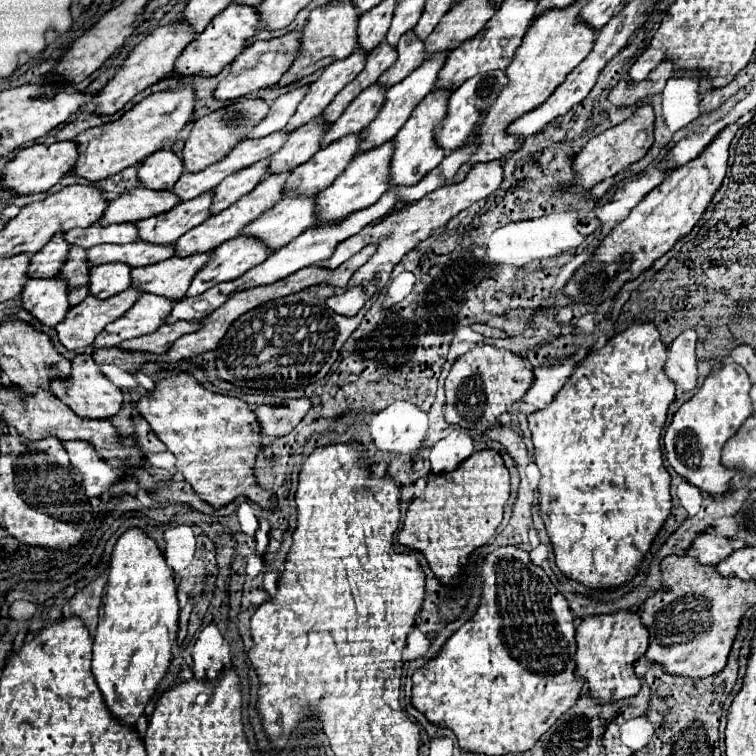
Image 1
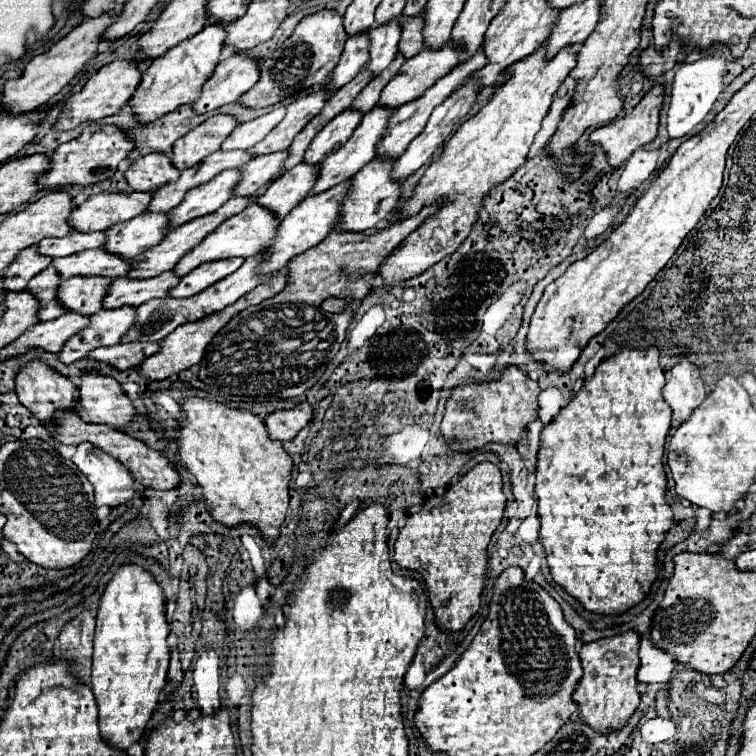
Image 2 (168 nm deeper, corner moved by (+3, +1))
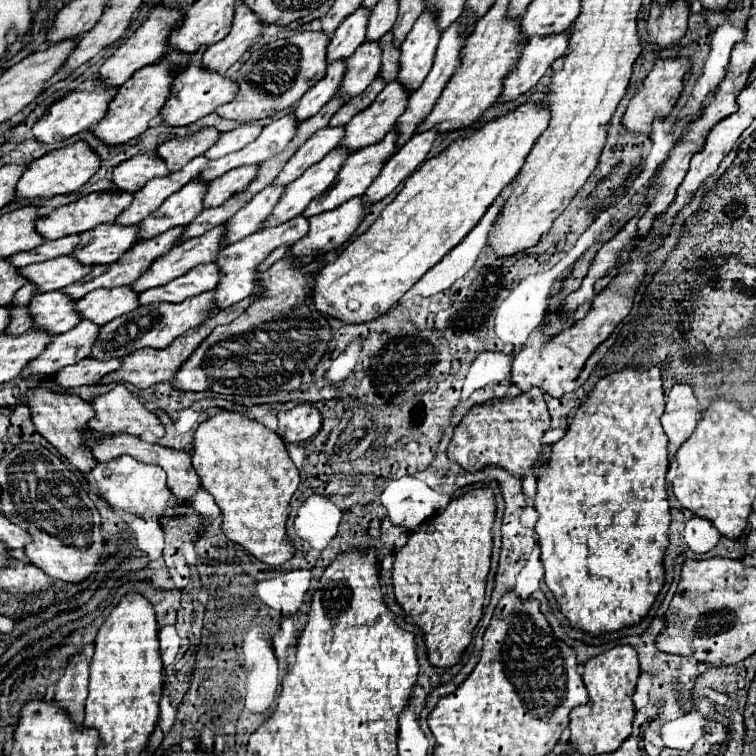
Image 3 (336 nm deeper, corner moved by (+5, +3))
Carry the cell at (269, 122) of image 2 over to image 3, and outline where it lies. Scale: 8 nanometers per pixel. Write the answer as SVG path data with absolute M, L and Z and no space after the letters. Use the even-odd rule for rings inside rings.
M242 123L236 129L222 133L218 143L212 145L204 155L208 159L220 159L220 157L224 157L232 151L238 151L238 149L246 147L248 143L252 143L260 135L260 131L262 131L260 123Z

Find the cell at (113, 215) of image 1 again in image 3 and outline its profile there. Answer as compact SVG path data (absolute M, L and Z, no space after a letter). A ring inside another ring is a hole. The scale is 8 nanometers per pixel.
M96 191L96 193L90 193L86 197L80 197L74 203L68 203L68 205L62 205L62 207L54 209L46 217L40 217L38 219L38 233L42 237L46 237L46 239L60 239L60 237L74 235L74 233L80 235L84 231L94 229L100 223L114 223L116 217L124 209L128 209L130 201L134 201L132 193L122 193L122 191Z

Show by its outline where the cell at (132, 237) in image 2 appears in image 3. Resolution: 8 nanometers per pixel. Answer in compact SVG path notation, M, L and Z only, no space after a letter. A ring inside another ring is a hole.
M102 223L80 235L82 241L72 255L86 265L110 265L110 261L116 261L126 249L132 249L134 243L138 243L138 229L138 225L126 227L118 223Z

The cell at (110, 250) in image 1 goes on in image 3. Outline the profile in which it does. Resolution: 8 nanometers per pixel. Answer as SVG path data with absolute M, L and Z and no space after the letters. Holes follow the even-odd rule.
M54 257L50 261L40 261L34 265L26 265L20 269L20 273L32 281L40 293L64 289L66 285L72 285L74 281L86 277L94 265L78 265L72 257Z

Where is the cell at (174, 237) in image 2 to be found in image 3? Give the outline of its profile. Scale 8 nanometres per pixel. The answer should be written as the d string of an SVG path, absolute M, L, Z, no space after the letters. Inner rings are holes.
M176 227L176 229L168 229L166 233L154 237L154 239L146 239L146 241L138 241L128 253L124 253L116 263L112 265L96 265L86 277L82 277L80 281L76 281L74 285L68 285L66 289L62 289L66 295L70 295L72 299L82 299L86 293L98 289L98 287L120 287L120 285L132 285L134 281L138 281L138 277L142 277L142 273L146 269L150 269L152 261L156 261L158 257L162 257L162 253L170 251L174 245L178 245L182 241L182 233L186 227Z

